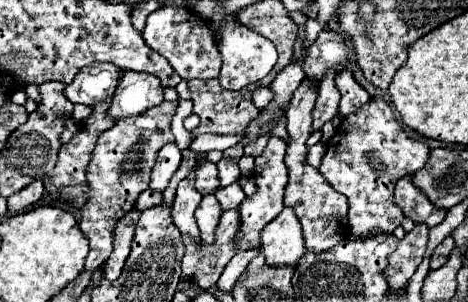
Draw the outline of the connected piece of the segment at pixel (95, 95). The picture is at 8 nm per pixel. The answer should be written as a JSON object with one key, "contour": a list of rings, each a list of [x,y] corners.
{"contour":[[[92,63],[74,77],[70,85],[64,87],[64,97],[70,103],[96,105],[114,95],[118,87],[120,69],[112,63]]]}

